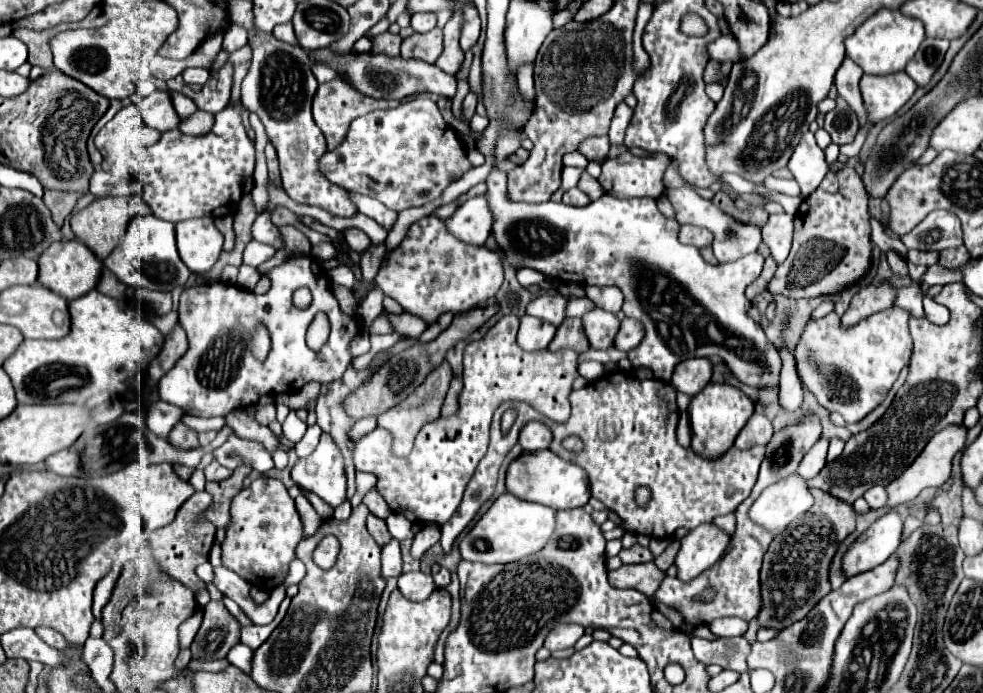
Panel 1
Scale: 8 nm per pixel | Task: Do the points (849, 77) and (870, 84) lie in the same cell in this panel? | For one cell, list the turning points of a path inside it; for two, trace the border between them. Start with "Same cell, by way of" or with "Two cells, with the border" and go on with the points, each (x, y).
Two cells, with the border (864, 74), (861, 77), (859, 89), (862, 95), (862, 100), (866, 111), (866, 125)

